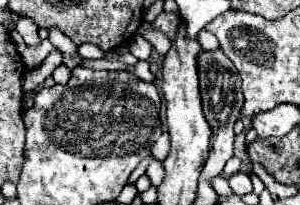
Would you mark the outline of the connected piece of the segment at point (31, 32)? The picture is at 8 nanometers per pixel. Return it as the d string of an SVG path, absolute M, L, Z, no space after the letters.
M19 16L17 24L19 24L17 32L23 36L25 44L27 44L27 46L39 46L39 42L41 42L41 38L39 38L39 34L37 34L39 28L33 24L33 20L27 18L27 16Z

